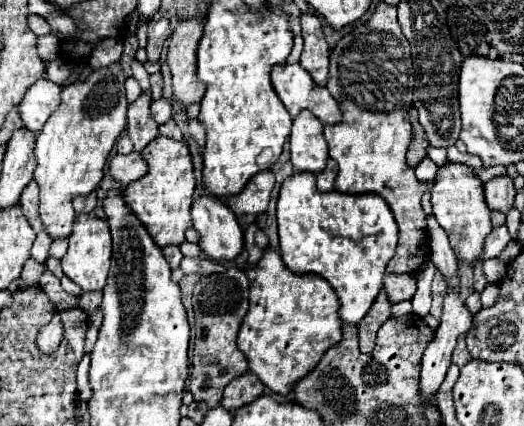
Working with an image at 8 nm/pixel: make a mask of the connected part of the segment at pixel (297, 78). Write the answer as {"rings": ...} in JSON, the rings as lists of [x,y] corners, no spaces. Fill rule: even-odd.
{"rings":[[[286,64],[272,68],[272,86],[292,118],[302,110],[310,110],[322,124],[336,124],[342,112],[330,92],[316,86],[310,74],[304,72],[300,64]]]}

